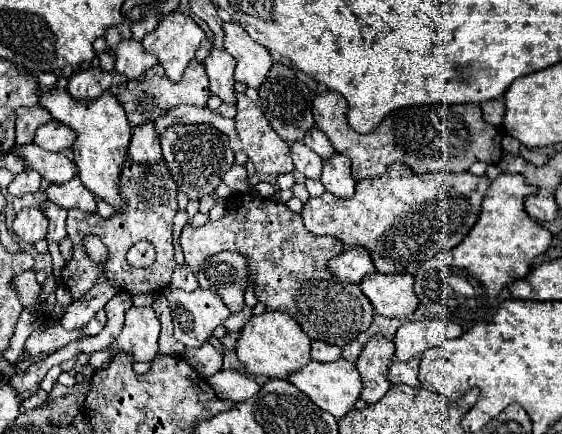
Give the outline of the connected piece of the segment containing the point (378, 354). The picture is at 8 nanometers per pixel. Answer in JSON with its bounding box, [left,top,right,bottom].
[357,334,395,404]

